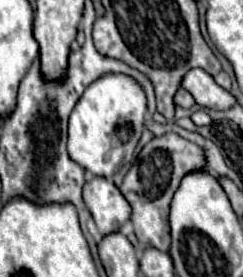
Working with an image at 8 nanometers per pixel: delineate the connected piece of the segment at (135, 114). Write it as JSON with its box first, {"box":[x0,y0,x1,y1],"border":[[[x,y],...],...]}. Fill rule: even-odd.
{"box":[68,74,146,178],"border":[[[104,74],[84,90],[80,102],[76,102],[70,122],[68,122],[68,154],[74,162],[84,166],[94,176],[110,178],[125,163],[131,163],[134,152],[144,130],[146,116],[146,94],[144,88],[128,74]],[[120,124],[128,124],[132,128],[128,136],[128,144],[134,150],[126,150],[124,142],[120,142],[116,130]]]}

